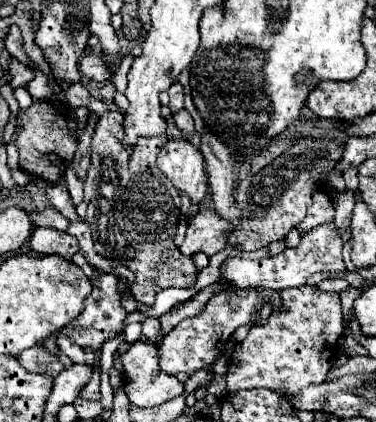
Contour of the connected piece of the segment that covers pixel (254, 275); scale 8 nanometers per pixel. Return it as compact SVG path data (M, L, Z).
M325 224L321 228L313 228L301 238L301 244L293 250L283 250L277 256L263 258L263 260L249 260L249 258L233 258L227 260L221 266L221 284L233 282L237 288L269 288L269 290L281 290L281 288L291 288L291 286L303 286L307 276L315 272L329 272L329 274L339 274L345 272L345 264L341 258L341 248L343 242L337 236L335 224Z

